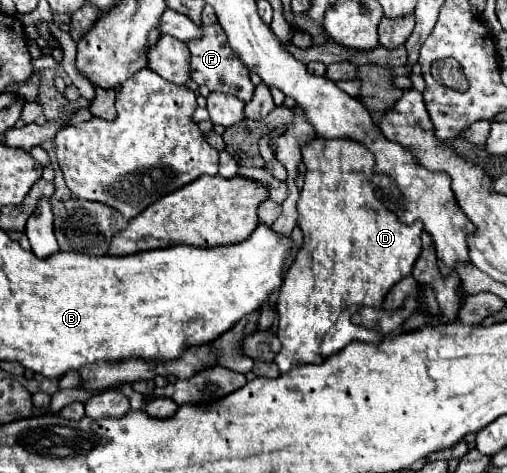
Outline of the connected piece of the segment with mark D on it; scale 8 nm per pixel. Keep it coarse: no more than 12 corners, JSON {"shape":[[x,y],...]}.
{"shape":[[357,141],[303,147],[281,373],[323,363],[421,253]]}

